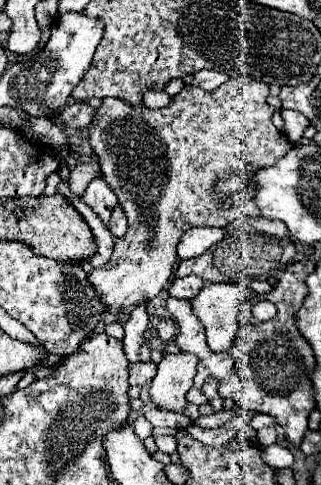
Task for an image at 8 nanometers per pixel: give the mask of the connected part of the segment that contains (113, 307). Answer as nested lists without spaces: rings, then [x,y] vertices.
[[[228,79],[224,85],[220,85],[218,89],[214,91],[204,91],[204,89],[198,89],[196,85],[186,85],[182,93],[178,93],[176,97],[172,97],[172,105],[170,107],[164,107],[164,109],[148,109],[146,105],[142,107],[132,107],[120,99],[114,99],[114,97],[108,97],[102,101],[102,105],[96,109],[96,115],[94,115],[94,123],[88,125],[88,141],[90,141],[90,147],[92,151],[96,153],[98,161],[100,161],[100,167],[102,167],[102,177],[104,181],[110,185],[110,189],[116,193],[118,197],[118,205],[122,207],[122,211],[126,213],[128,217],[128,233],[120,239],[116,239],[114,243],[114,249],[112,249],[112,257],[106,265],[102,265],[100,269],[94,269],[90,271],[90,285],[94,287],[94,291],[98,293],[98,297],[102,299],[102,303],[106,305],[106,309],[110,313],[118,313],[118,311],[124,311],[124,309],[132,309],[136,307],[138,303],[146,303],[150,299],[154,299],[162,287],[168,283],[170,275],[172,275],[172,265],[176,261],[176,245],[180,243],[180,237],[190,229],[190,227],[224,227],[226,223],[234,221],[243,212],[238,209],[239,206],[245,202],[246,191],[238,191],[230,196],[231,206],[226,209],[222,209],[212,193],[214,193],[214,183],[218,179],[222,179],[224,175],[232,173],[232,171],[238,171],[238,169],[244,169],[246,165],[254,165],[254,167],[270,167],[270,165],[276,165],[278,159],[282,159],[282,155],[286,155],[290,149],[292,149],[292,143],[288,141],[288,137],[278,131],[274,125],[272,125],[272,116],[276,112],[268,103],[266,103],[266,97],[268,97],[268,85],[266,83],[258,83],[258,81],[248,81],[248,79]]]

